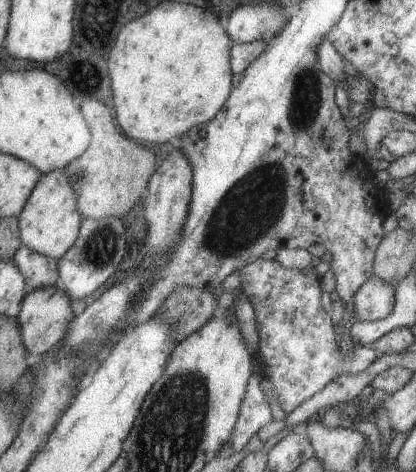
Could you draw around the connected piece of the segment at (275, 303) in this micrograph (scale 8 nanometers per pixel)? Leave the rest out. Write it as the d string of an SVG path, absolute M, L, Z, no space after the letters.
M262 260L244 266L240 270L240 278L245 296L252 302L257 321L257 331L262 336L262 346L286 346L288 360L272 370L274 393L278 396L280 407L286 414L292 413L302 402L322 391L331 380L335 380L340 373L359 374L366 371L379 355L368 345L356 345L352 355L344 355L338 346L337 330L333 327L330 314L321 304L322 290L320 278L312 269L288 269L274 260Z

